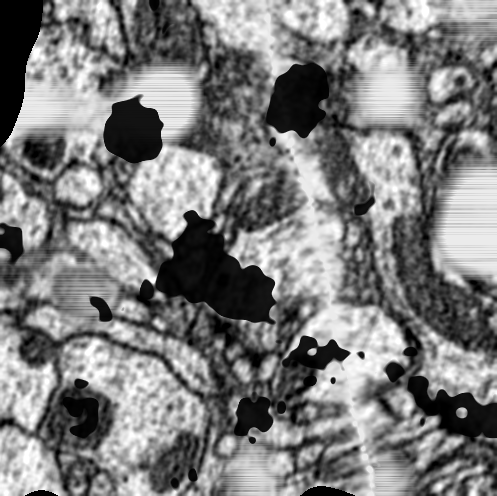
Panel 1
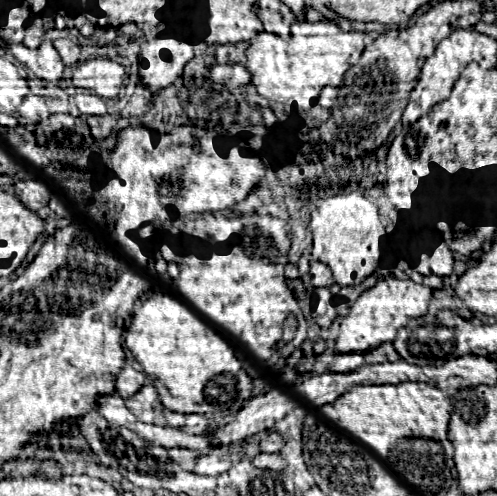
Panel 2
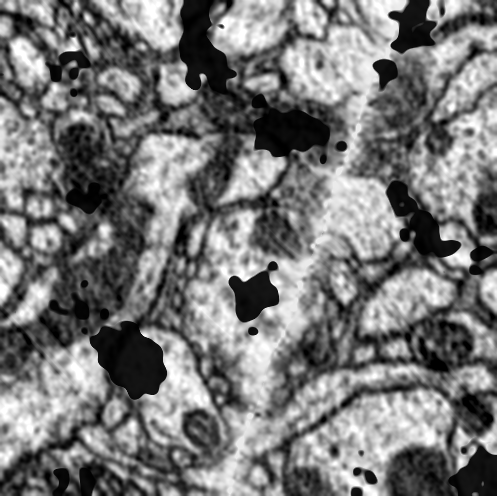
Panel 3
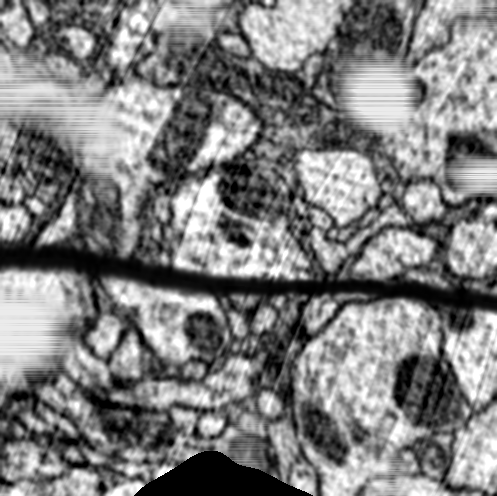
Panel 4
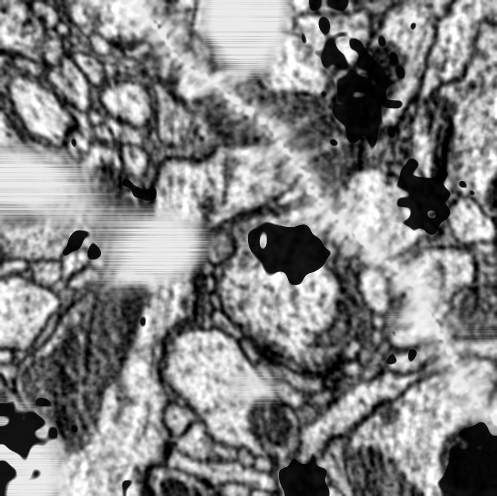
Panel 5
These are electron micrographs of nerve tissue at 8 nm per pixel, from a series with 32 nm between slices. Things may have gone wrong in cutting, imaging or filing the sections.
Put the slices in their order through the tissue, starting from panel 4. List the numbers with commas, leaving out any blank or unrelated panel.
4, 1, 3, 2, 5

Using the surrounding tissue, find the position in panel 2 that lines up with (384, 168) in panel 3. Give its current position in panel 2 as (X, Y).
(366, 181)

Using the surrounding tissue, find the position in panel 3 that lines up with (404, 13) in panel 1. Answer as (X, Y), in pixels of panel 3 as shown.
(165, 32)

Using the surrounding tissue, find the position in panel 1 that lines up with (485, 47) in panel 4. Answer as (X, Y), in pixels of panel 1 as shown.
(49, 52)

